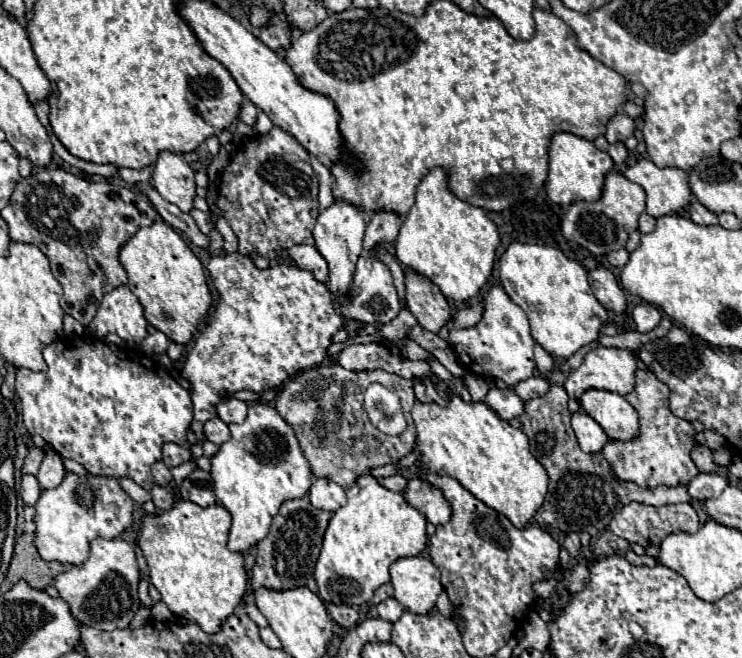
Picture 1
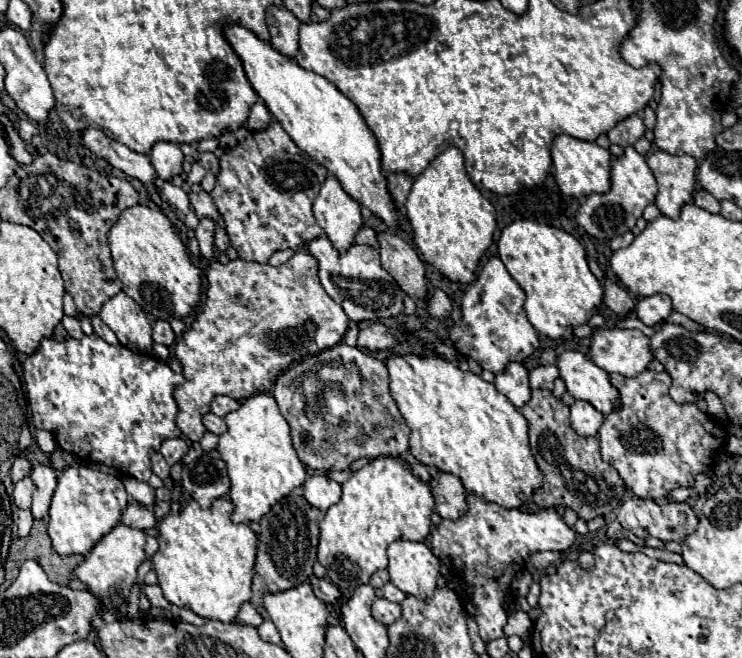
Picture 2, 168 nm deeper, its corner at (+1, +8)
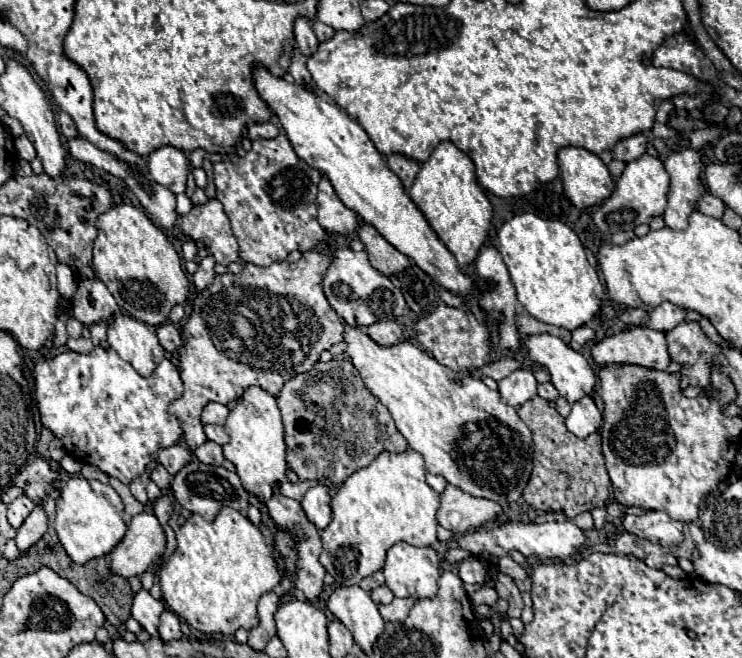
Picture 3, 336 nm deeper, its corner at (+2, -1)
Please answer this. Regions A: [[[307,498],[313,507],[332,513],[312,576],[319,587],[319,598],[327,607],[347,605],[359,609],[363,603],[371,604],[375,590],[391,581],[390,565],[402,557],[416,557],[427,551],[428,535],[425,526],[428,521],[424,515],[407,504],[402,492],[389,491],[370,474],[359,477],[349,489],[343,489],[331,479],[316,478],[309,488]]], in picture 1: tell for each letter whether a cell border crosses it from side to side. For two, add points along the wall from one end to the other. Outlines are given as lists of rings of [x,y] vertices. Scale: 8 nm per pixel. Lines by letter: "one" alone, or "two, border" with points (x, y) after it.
A: two, border (346, 489), (344, 504), (332, 513)

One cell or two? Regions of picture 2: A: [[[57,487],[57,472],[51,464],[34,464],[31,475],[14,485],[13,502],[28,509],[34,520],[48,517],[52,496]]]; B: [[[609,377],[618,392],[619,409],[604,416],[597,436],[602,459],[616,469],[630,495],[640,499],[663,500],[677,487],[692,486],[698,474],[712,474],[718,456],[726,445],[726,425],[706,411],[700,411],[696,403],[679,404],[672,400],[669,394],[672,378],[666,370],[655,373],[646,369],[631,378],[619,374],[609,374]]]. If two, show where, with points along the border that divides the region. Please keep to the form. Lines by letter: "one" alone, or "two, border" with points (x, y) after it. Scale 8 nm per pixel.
A: two, border (29, 476), (33, 485), (29, 509)
B: one

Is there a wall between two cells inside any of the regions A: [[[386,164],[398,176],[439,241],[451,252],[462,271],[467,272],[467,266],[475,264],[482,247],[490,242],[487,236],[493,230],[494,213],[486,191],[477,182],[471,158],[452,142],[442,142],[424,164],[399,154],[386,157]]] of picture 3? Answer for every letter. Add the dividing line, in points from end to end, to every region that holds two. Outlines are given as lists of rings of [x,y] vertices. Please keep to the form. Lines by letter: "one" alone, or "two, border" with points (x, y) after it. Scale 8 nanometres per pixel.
A: two, border (420, 164), (415, 179), (407, 190)

